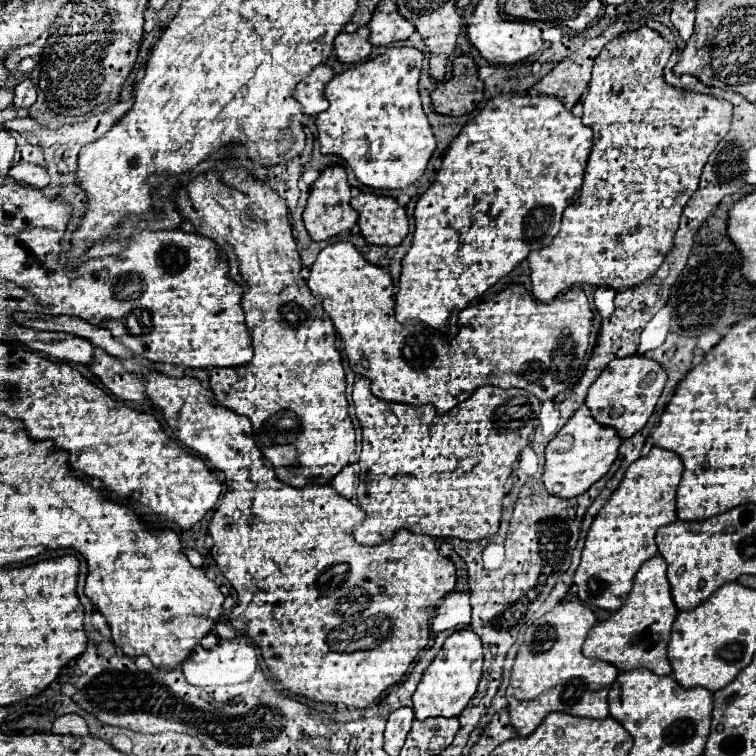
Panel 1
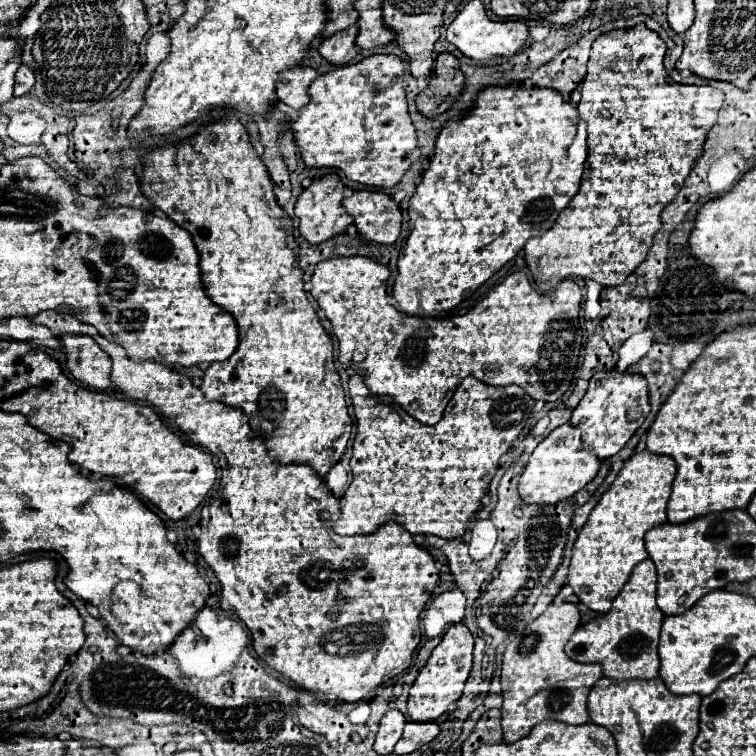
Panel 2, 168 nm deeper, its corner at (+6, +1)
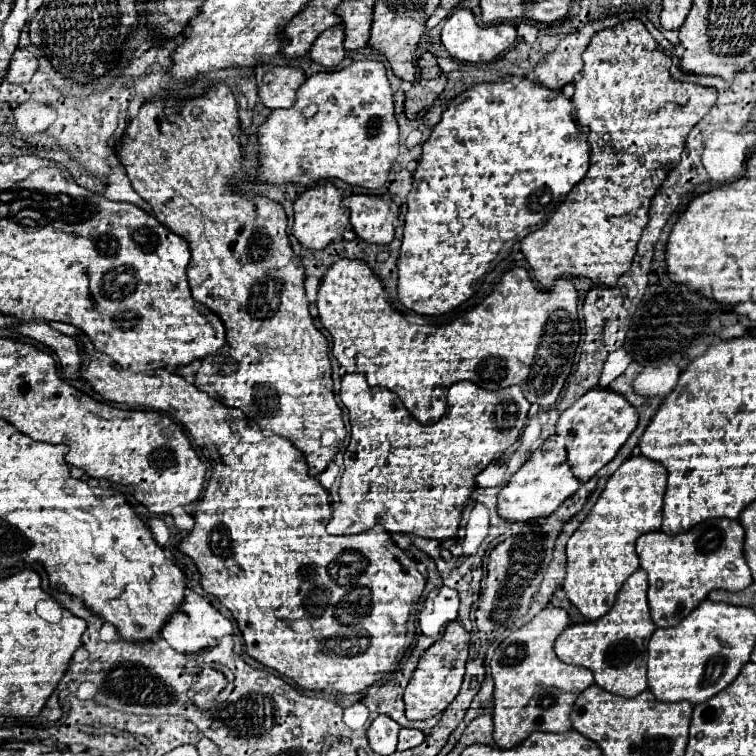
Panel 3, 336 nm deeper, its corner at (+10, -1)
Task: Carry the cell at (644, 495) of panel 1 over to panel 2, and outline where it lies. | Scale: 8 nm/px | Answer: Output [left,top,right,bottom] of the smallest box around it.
[569,450,675,612]

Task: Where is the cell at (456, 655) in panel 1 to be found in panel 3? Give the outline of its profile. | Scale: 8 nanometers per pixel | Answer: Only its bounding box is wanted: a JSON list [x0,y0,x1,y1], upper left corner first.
[403,620,471,720]

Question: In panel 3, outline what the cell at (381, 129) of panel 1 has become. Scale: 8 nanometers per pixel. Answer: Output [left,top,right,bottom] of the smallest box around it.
[255,60,399,188]

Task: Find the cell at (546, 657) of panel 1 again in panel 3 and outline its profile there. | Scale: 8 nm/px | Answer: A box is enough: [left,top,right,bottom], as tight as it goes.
[491,606,593,750]

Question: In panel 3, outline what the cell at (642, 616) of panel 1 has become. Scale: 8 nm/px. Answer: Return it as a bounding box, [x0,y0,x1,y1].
[555,568,655,698]

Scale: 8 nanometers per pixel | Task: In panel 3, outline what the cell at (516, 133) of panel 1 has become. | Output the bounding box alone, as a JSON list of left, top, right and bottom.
[397,78,589,316]

